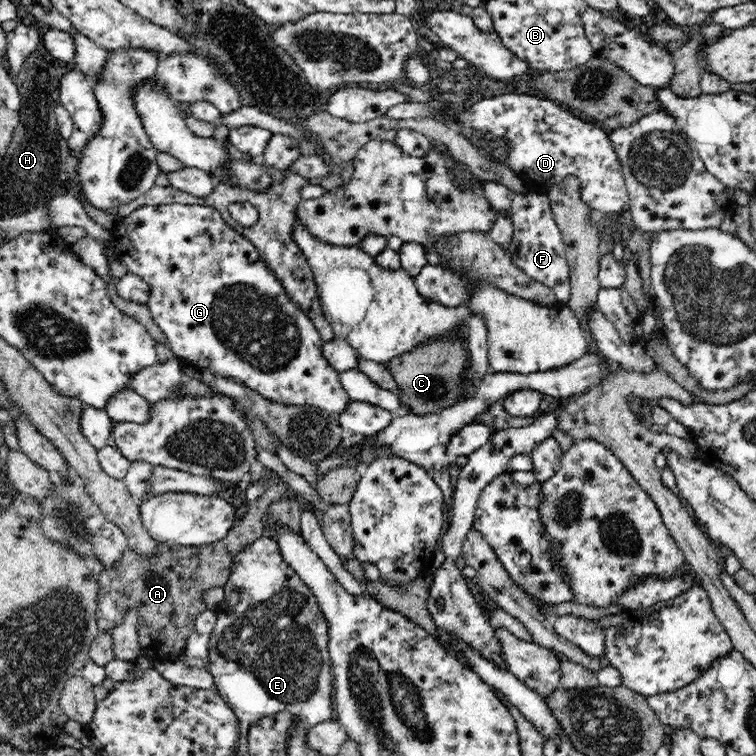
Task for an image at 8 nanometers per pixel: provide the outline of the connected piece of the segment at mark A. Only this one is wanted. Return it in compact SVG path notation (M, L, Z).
M285 482L270 485L228 534L212 544L189 547L159 543L153 556L125 551L115 567L106 568L97 576L100 585L96 611L99 630L108 632L118 626L126 610L135 608L141 656L154 664L178 659L185 650L188 637L194 632L195 620L207 609L203 594L227 583L235 556L247 544L262 537L266 510L274 502L289 495L292 493Z

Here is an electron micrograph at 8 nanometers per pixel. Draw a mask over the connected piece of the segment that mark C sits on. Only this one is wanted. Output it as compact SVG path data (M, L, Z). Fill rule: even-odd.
M462 330L460 336L454 334L454 336L448 336L448 338L436 338L436 340L430 340L426 344L420 344L420 346L413 348L406 354L400 354L400 356L392 358L386 364L387 370L392 372L392 377L394 377L396 385L400 388L400 392L397 394L398 399L410 413L414 415L438 413L450 408L450 406L462 399L462 394L464 394L464 374L468 372L468 366L470 366L469 357L464 356L462 342L465 339L464 330Z

